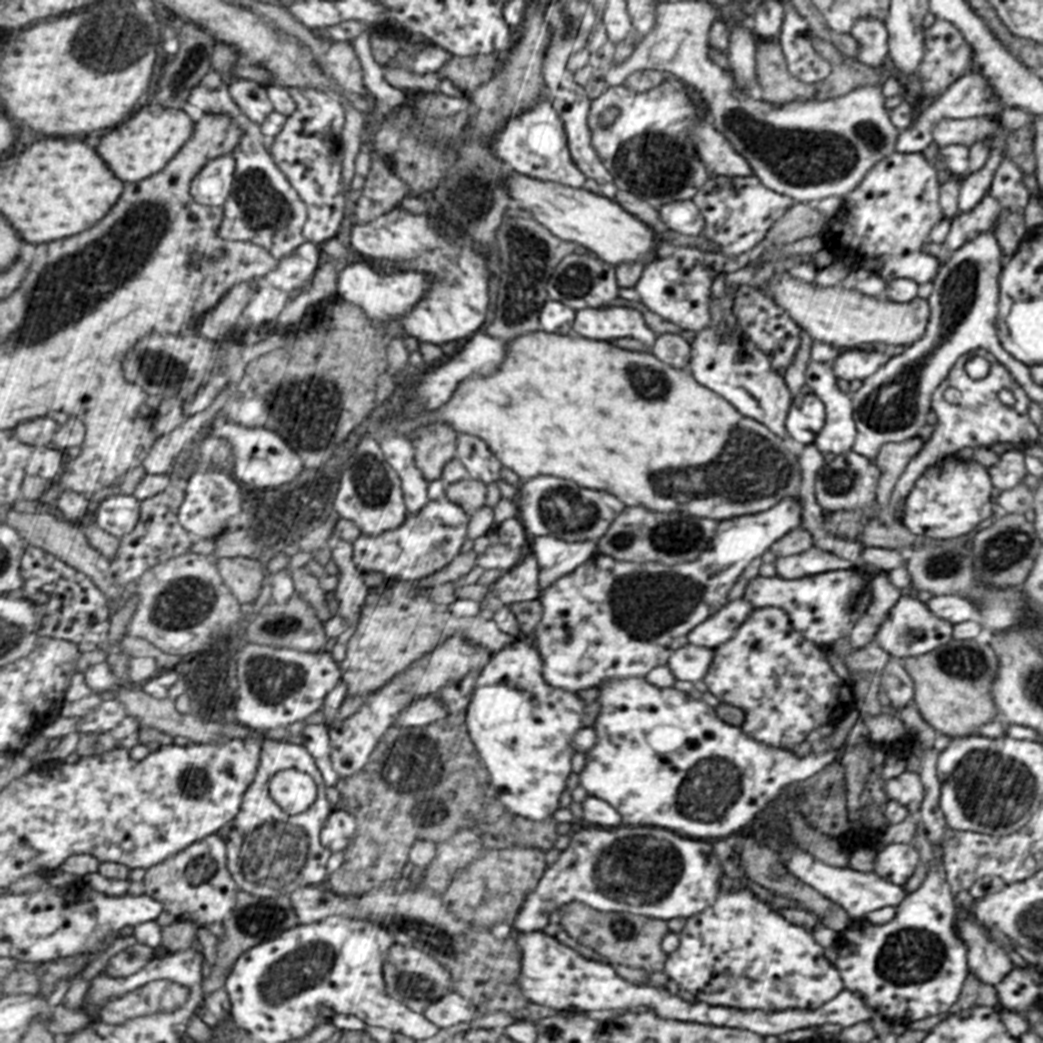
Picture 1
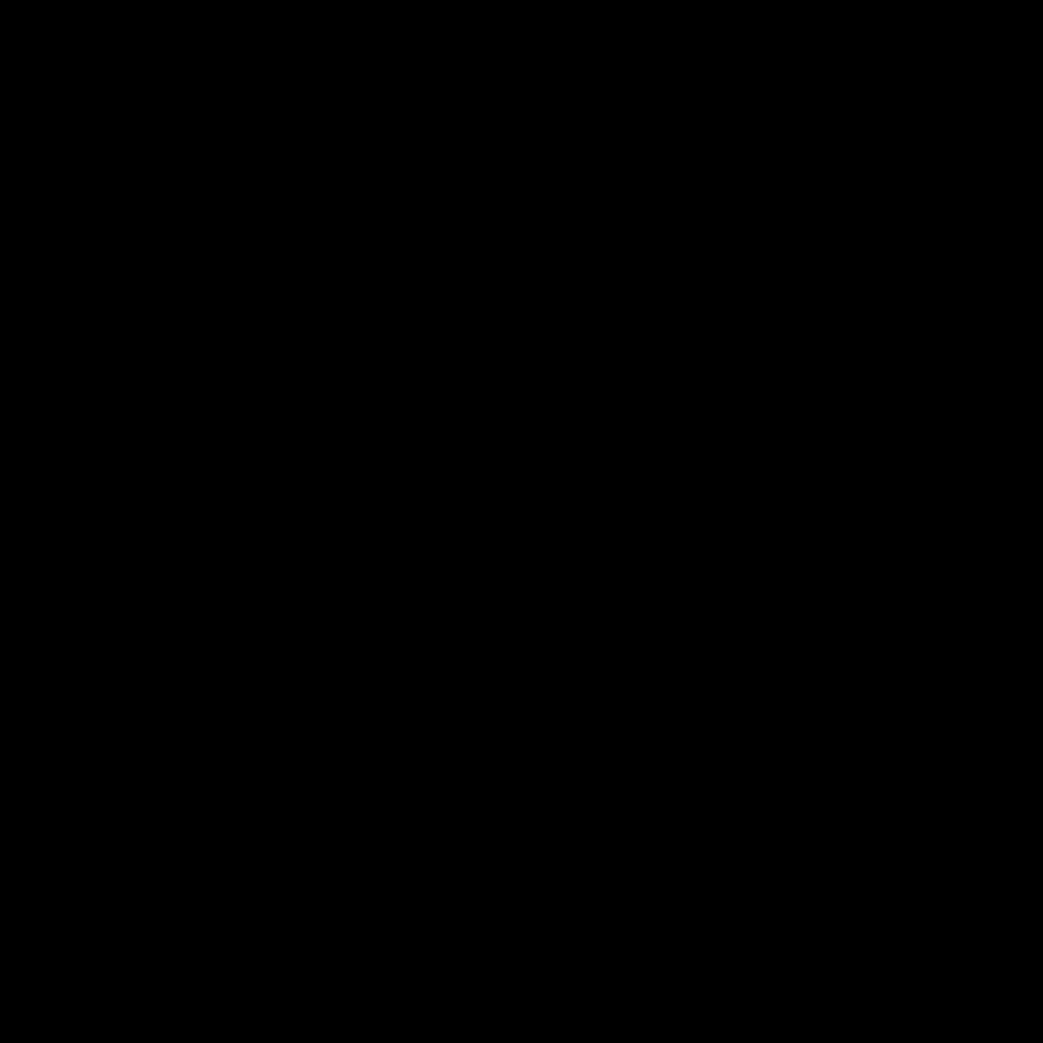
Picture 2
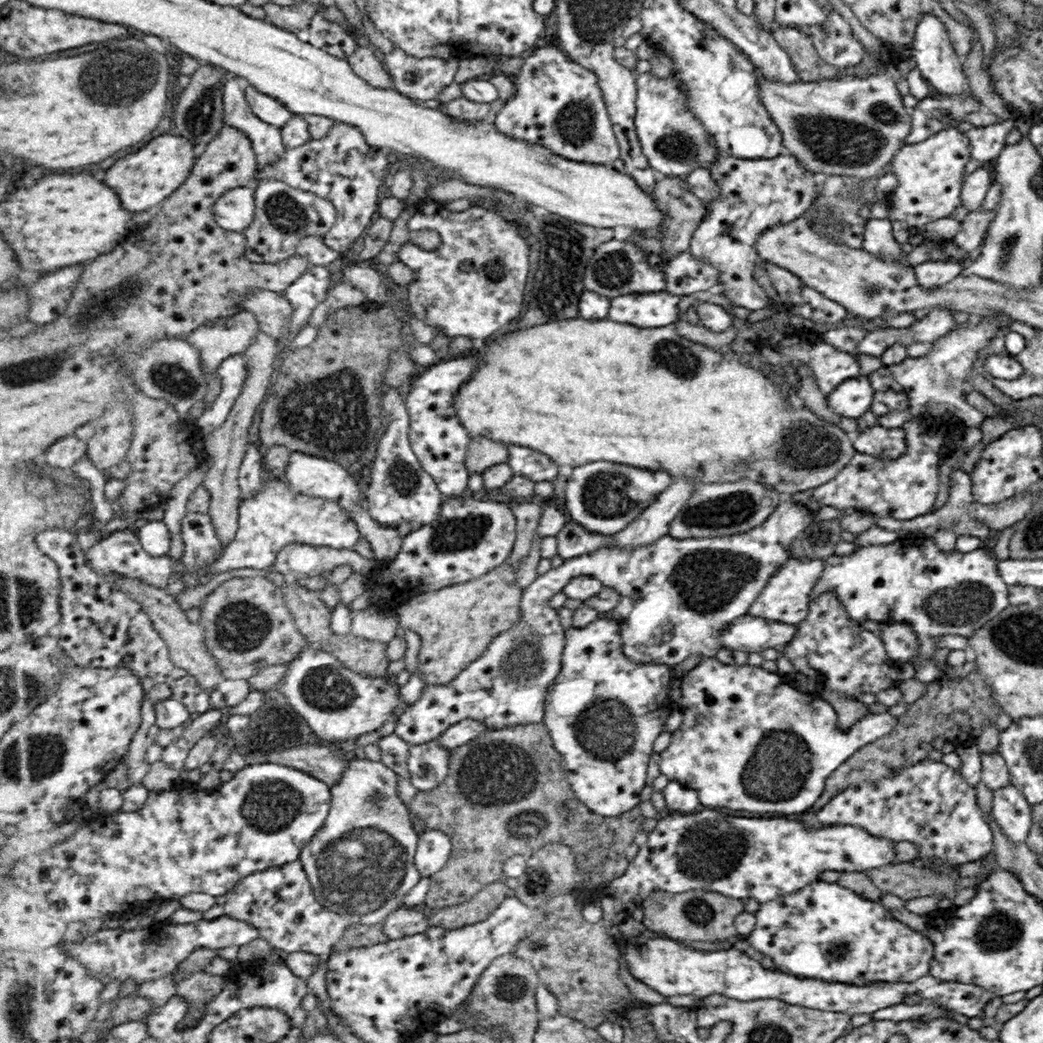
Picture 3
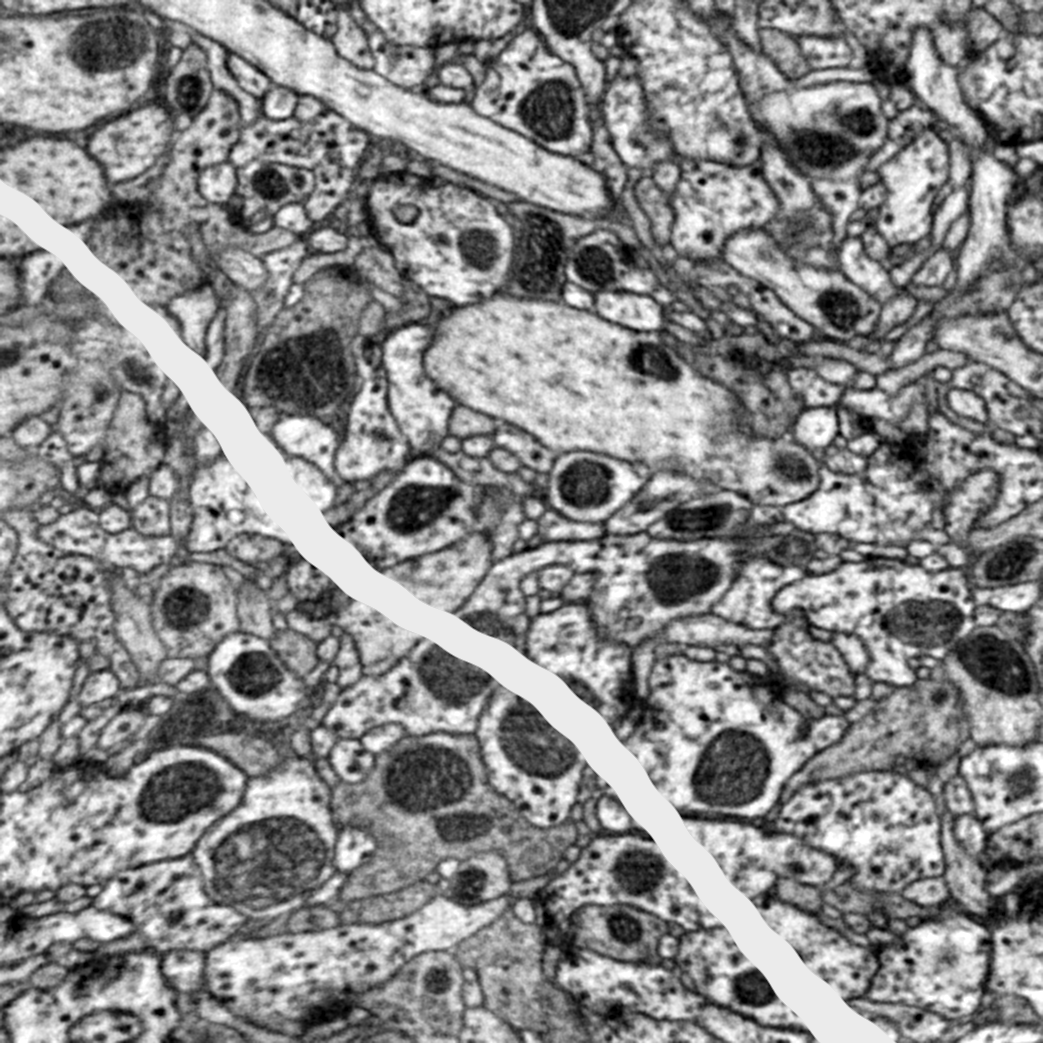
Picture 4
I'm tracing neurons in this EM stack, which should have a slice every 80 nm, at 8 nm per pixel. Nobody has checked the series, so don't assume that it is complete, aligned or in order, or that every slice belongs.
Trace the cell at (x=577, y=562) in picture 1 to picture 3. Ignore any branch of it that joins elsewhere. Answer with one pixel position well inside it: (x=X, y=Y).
(x=654, y=525)

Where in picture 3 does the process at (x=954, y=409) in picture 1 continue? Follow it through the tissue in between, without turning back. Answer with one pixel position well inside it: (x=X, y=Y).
(x=1036, y=360)

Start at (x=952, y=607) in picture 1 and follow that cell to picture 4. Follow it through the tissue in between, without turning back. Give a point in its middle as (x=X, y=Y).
(x=1017, y=599)

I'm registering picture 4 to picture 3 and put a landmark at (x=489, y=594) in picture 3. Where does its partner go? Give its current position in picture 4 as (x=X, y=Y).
(x=448, y=573)

